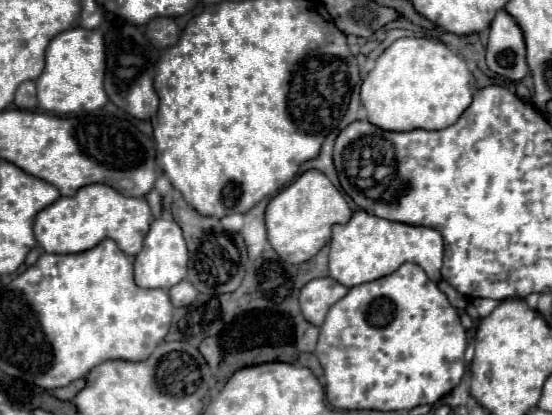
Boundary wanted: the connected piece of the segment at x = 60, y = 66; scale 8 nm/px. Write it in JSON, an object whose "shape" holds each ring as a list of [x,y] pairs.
{"shape":[[[68,29],[56,35],[46,49],[46,67],[36,79],[38,109],[56,115],[70,115],[78,111],[96,111],[106,105],[104,91],[104,31],[102,29]]]}

